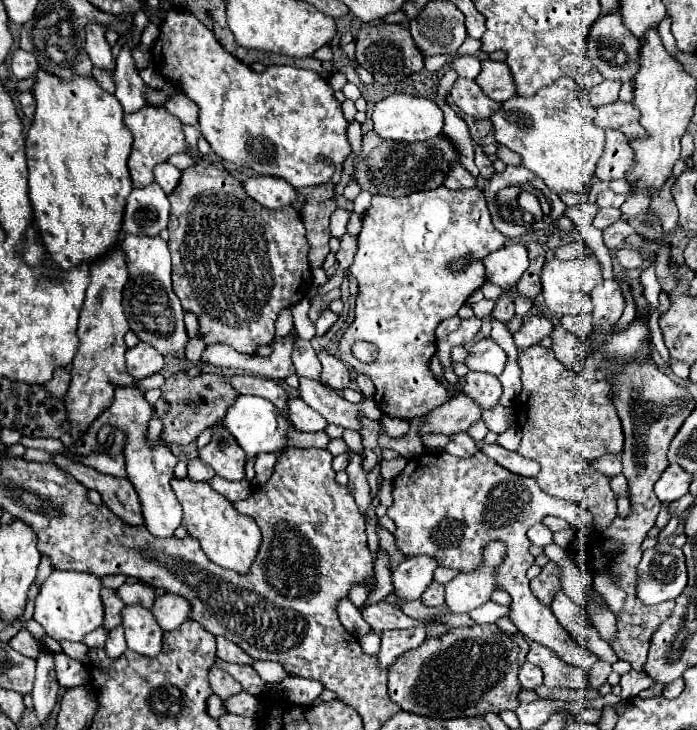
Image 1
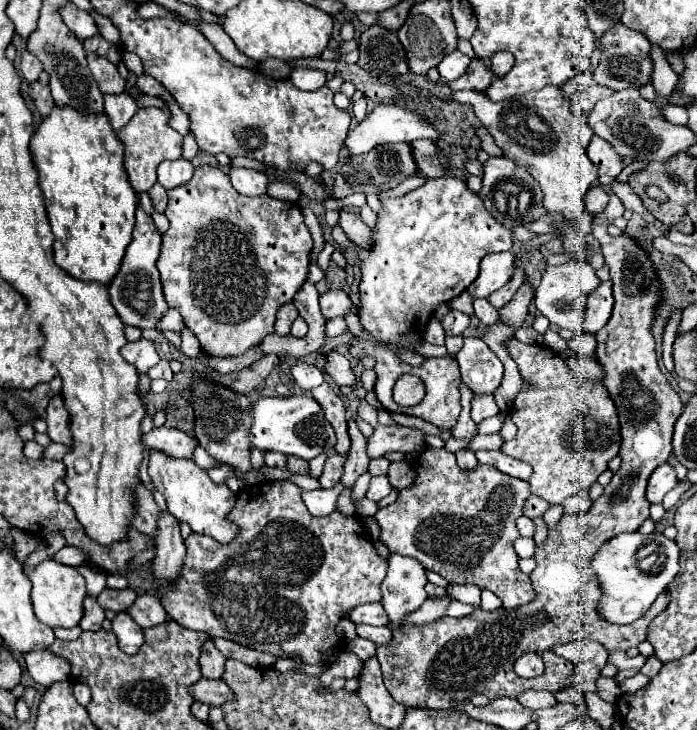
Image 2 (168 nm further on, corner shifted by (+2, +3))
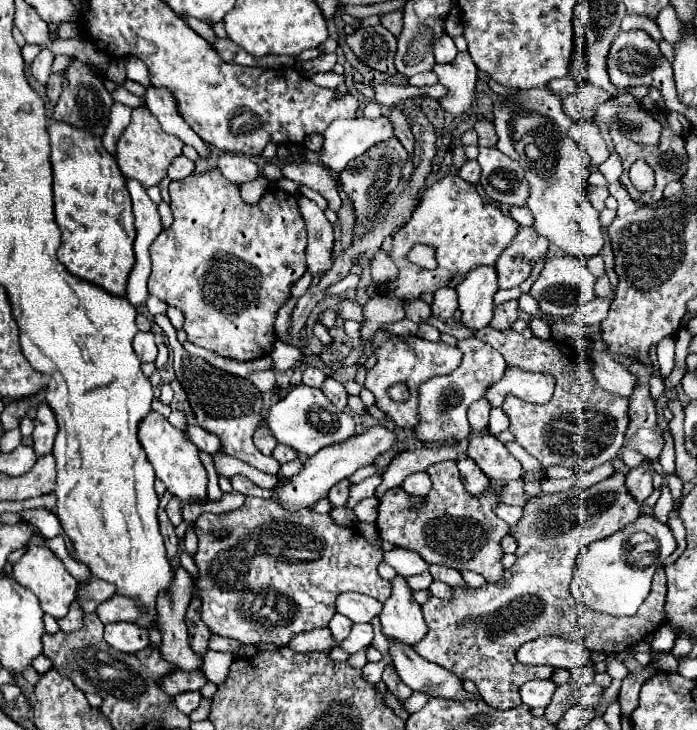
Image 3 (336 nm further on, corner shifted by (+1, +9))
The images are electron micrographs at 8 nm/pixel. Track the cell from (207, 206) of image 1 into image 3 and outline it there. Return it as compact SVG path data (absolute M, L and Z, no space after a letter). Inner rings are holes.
M210 169L204 175L190 175L184 181L172 181L170 197L174 223L164 229L150 247L152 273L148 291L166 305L182 311L182 329L190 343L236 361L252 361L270 355L276 341L276 313L290 299L292 285L306 273L306 225L296 197L282 189L268 189L260 203L246 205L238 185L228 183L228 179L220 175L220 169Z

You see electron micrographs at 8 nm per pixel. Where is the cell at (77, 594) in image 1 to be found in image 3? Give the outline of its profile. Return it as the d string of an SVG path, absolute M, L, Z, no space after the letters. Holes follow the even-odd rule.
M28 545L26 553L18 563L14 563L12 577L22 585L28 587L40 601L40 607L46 615L52 615L54 619L60 619L68 613L70 603L76 597L76 587L78 581L66 571L64 563L46 547L46 545Z

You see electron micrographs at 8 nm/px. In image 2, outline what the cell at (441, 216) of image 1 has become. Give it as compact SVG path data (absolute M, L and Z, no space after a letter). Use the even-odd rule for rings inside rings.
M443 177L443 179L427 179L421 187L401 195L401 197L389 197L381 201L381 211L377 213L377 225L371 233L371 247L357 247L357 257L361 261L361 285L359 285L359 321L365 333L371 335L371 339L353 337L351 339L351 353L353 357L369 355L377 361L375 373L375 395L381 401L381 405L391 413L407 413L421 417L441 429L455 427L461 403L459 403L459 369L443 371L443 373L425 373L423 367L411 367L399 357L399 349L405 345L407 349L415 351L417 341L423 339L425 327L433 315L433 311L449 303L451 299L459 297L461 291L465 291L479 273L479 261L487 253L499 253L499 251L511 251L513 247L513 233L505 229L503 225L497 225L497 221L487 213L483 199L469 191L467 183L459 177ZM403 373L419 375L421 381L425 381L425 397L421 403L413 407L401 407L393 401L393 385Z

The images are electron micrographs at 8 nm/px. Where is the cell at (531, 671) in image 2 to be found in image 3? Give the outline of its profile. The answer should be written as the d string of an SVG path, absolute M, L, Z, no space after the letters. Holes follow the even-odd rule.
M540 637L534 641L524 643L516 657L524 665L550 665L562 669L576 669L592 665L590 651L580 643L566 641L560 637Z

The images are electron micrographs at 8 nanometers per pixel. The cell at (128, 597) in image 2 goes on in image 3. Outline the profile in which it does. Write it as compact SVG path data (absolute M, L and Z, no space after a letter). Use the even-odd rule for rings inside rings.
M90 577L88 583L78 583L78 591L76 591L76 599L80 603L80 607L84 607L84 613L92 613L102 601L110 599L114 595L114 587L108 581Z

